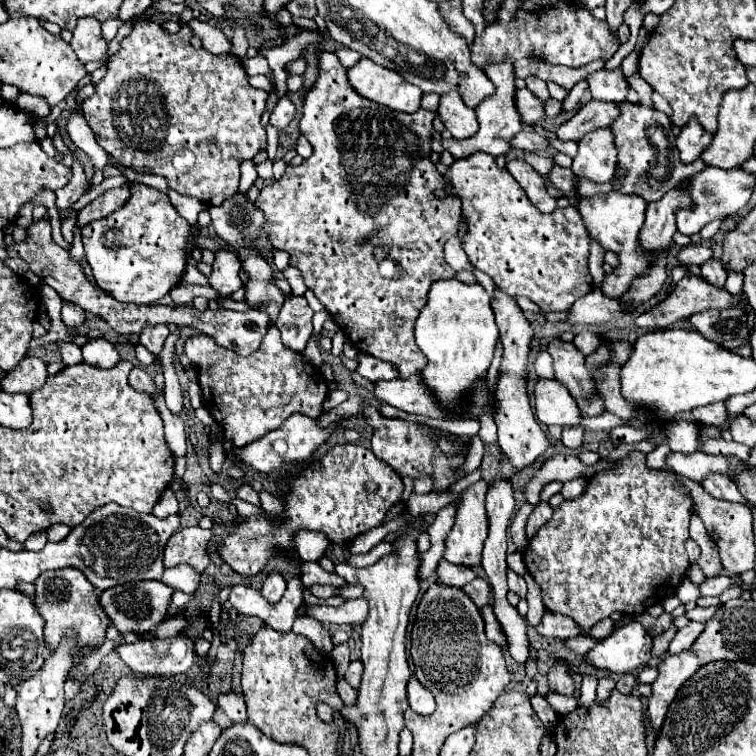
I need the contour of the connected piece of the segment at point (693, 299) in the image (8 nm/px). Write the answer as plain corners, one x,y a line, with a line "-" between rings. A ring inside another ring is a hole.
690,274
676,284
664,302
640,314
634,324
646,332
672,328
684,318
706,308
728,308
728,302
740,302
740,298
730,296
726,290
716,290
714,286
708,286
704,278

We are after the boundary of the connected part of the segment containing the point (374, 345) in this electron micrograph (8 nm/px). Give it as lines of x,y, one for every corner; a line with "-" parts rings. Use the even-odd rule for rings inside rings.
322,52
320,54
320,76
318,76
314,88
304,98
304,116
300,120
300,130
308,138
308,142
312,144
314,152
300,166
288,166
284,176
280,180
274,180
268,186
264,186
260,196
254,202
260,210
264,210
264,216
268,218
268,222
264,226
264,232
270,236
272,246
276,250
286,250
290,254
290,264
302,272
306,286
314,290
316,298
332,314
336,324
346,332
348,340
356,346
356,350
360,350
364,354
370,354
370,356
376,356
378,360
386,360
386,362
394,364
400,378
408,378
410,374
420,372
426,366
426,362
428,362
428,358
422,354
422,350
418,350
418,346
414,342
414,322
416,322
416,318
418,318
418,314
420,314
424,302
426,302
428,286
432,284
432,280
452,278
454,276
454,270
450,270
450,264
444,260
444,242
448,238
456,236
456,232
458,232
460,198
456,194
448,194
448,196
442,196
442,198
436,196
436,190
448,190
450,182
436,170
436,166
430,160
430,152
432,152
432,120
434,120
434,116
436,116
436,112
424,110
424,108
420,108
414,114
388,110
388,108
384,108
384,106
380,106
380,104
356,94
356,90
352,88
352,84
348,80
348,70
340,64
336,54
-
376,246
382,246
388,252
388,258
398,262
400,278
384,278
378,272
378,262
374,260
374,254
372,254
372,250

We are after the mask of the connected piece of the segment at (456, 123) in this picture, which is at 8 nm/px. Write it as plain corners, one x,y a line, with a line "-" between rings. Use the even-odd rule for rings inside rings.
456,90
440,96
440,108
438,108
440,120
444,122
446,130
456,138
464,140
476,134
478,122
476,122
476,112
474,108
468,108
460,94

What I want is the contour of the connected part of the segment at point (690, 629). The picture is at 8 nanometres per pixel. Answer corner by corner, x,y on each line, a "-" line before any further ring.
690,622
686,628
678,630
674,640
672,640
672,644
670,644
670,648
668,648
668,652
670,654
678,654
682,650
688,650
694,644
694,640
700,636
704,626
706,626
704,622

